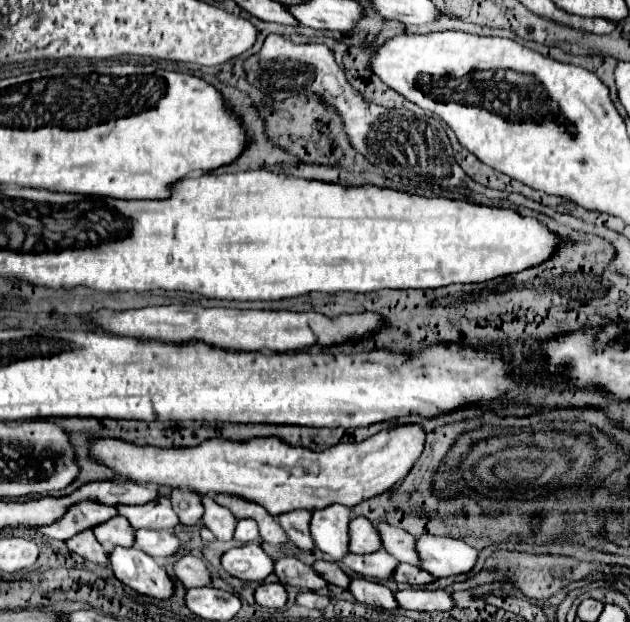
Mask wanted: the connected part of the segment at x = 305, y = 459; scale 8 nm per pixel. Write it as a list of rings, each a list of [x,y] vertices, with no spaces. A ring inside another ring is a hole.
[[[419,424],[389,426],[363,442],[339,442],[331,450],[311,452],[303,446],[287,446],[277,436],[233,442],[209,438],[197,446],[141,446],[127,442],[119,458],[95,458],[97,464],[111,468],[117,476],[131,482],[153,482],[169,488],[183,488],[195,494],[223,492],[259,502],[271,516],[297,508],[325,508],[333,502],[357,506],[363,500],[389,492],[403,480],[425,448],[425,430]]]

